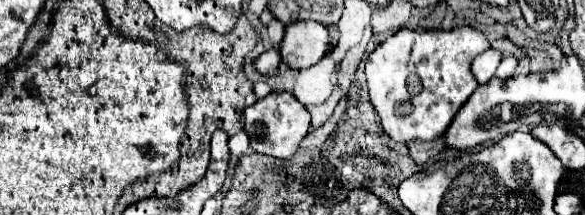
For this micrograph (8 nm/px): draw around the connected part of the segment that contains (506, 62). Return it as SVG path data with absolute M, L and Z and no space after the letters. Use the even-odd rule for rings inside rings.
M507 57L501 61L501 65L497 67L497 77L499 79L509 79L513 73L515 73L515 67L517 67L517 59L515 57Z

